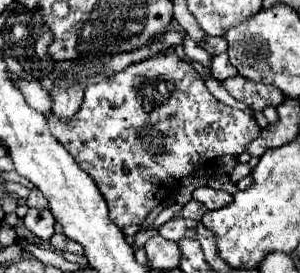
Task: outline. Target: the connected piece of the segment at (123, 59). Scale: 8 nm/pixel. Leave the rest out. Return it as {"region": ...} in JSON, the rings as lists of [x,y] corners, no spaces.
{"region":[[[169,24],[167,26],[167,32],[165,36],[159,40],[159,42],[153,42],[145,48],[139,48],[139,50],[133,50],[133,52],[127,52],[127,54],[117,54],[117,56],[103,56],[103,58],[95,58],[93,62],[87,62],[87,60],[69,60],[69,62],[57,62],[55,64],[55,70],[51,74],[47,74],[45,78],[41,78],[41,86],[49,92],[51,100],[53,100],[53,106],[51,106],[51,112],[55,116],[61,118],[61,122],[69,122],[73,118],[73,114],[77,114],[81,102],[83,102],[83,88],[87,84],[93,84],[93,82],[101,82],[103,78],[123,70],[125,66],[129,66],[131,62],[139,62],[143,58],[149,58],[153,54],[159,54],[159,52],[173,52],[173,48],[177,44],[181,44],[183,40],[183,34],[185,30],[179,26],[179,24]]]}

